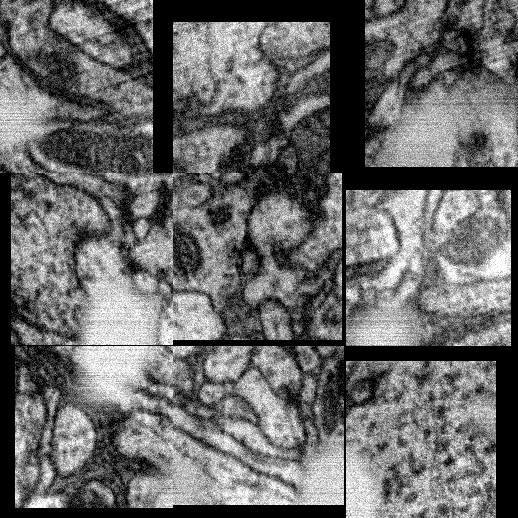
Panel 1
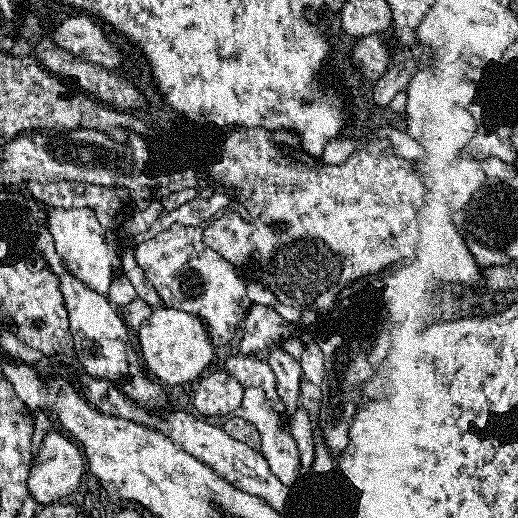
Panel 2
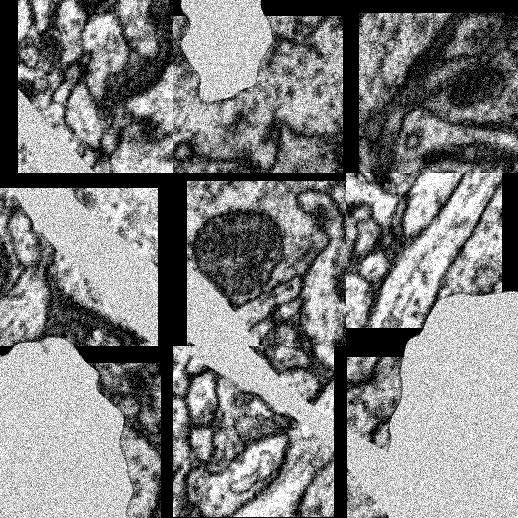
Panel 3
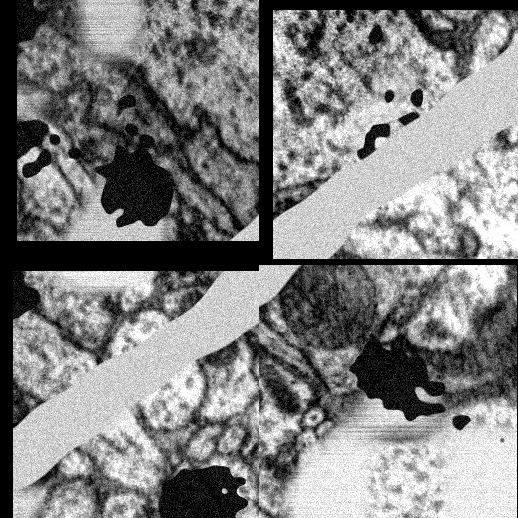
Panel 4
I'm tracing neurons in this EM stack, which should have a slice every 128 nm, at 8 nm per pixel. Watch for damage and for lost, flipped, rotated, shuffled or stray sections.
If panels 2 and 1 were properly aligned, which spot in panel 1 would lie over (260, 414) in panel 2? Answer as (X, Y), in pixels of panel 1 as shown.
(260, 391)

